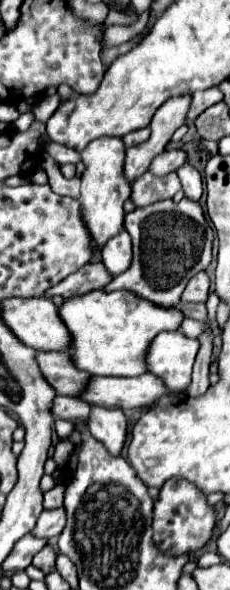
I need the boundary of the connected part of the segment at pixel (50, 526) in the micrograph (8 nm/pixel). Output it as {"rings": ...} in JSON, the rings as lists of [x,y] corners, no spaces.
{"rings":[[[64,506],[60,508],[54,508],[54,510],[42,510],[32,534],[34,536],[40,536],[40,538],[54,538],[54,536],[60,536],[60,532],[64,530],[66,526],[66,516],[64,516]]]}

